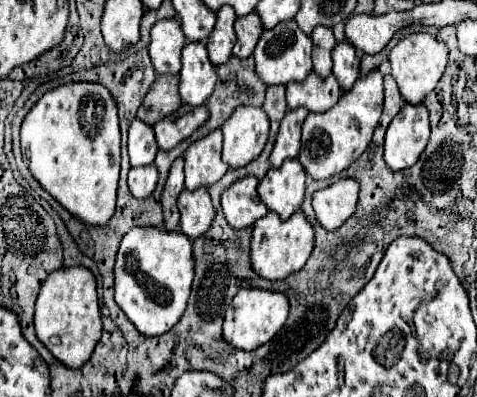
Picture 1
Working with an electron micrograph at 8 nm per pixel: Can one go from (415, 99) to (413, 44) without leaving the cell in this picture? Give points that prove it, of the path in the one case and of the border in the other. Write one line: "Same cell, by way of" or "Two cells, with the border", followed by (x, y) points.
Same cell, by way of (420, 70)

